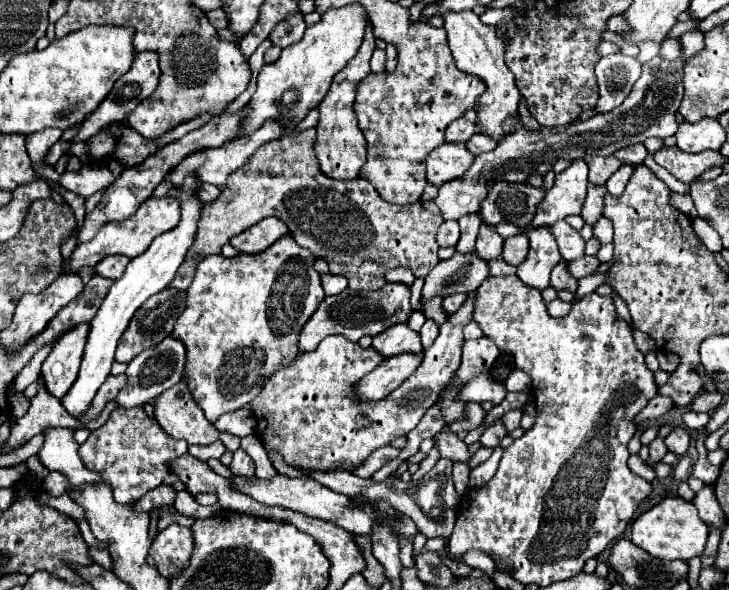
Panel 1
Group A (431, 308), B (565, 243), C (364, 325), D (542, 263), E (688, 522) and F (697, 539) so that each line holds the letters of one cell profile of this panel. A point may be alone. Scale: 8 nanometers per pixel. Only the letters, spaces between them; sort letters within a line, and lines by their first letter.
A
B
C
D
E F

